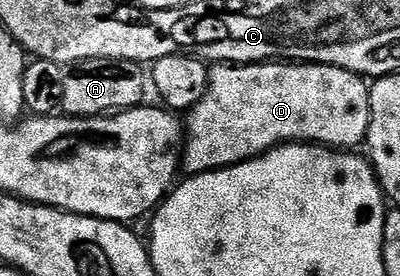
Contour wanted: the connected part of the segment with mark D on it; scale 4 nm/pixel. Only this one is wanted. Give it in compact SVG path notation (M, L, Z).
M214 64L208 71L203 98L188 110L190 119L184 122L184 149L180 166L187 175L223 170L225 166L247 162L267 150L291 142L344 151L365 143L370 123L370 86L360 74L317 64Z

